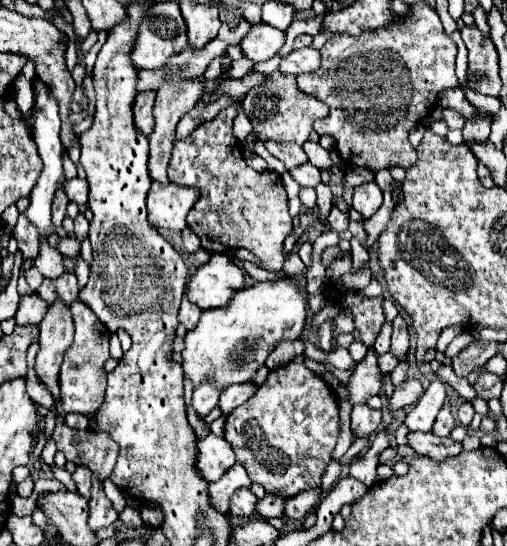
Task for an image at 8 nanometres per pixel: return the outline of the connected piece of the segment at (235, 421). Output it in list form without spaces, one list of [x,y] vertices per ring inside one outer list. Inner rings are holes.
[[[305,355],[295,357],[287,365],[269,373],[259,391],[241,407],[227,415],[225,439],[233,445],[237,461],[247,469],[251,481],[265,487],[267,493],[293,497],[307,489],[321,487],[323,473],[331,461],[331,453],[339,439],[339,405],[333,389],[305,365]]]

